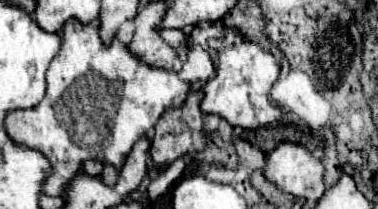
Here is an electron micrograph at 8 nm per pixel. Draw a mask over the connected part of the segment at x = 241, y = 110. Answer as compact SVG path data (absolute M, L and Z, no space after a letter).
M221 22L215 24L199 24L193 28L189 36L191 46L201 46L209 40L219 40L223 46L213 50L213 62L217 66L217 76L203 86L203 112L217 114L231 122L233 126L255 130L259 126L267 126L271 122L281 120L281 110L269 100L269 90L279 76L279 62L277 58L265 50L261 44L245 38L237 28L229 28Z

